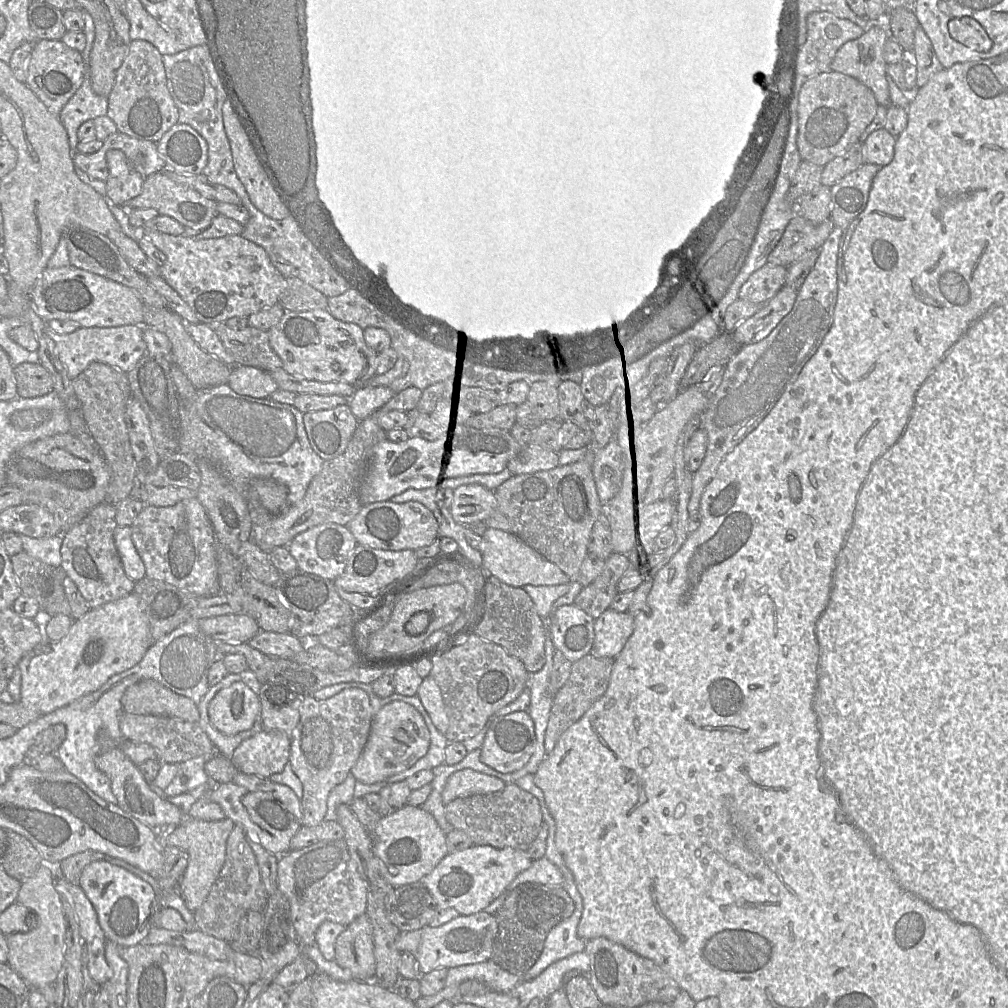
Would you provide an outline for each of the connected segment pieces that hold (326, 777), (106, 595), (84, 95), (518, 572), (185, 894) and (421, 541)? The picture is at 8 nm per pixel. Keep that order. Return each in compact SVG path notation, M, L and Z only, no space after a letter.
M348 688L326 700L304 696L300 719L291 734L289 764L303 787L302 826L316 827L325 820L331 791L341 784L359 759L367 742L373 715L368 694Z
M86 517L69 529L63 537L61 567L74 581L90 609L134 592L136 582L125 574L115 545L114 531L117 526L115 519L98 520Z
M84 12L83 17L85 22L83 32L86 37L86 45L81 52L85 70L84 80L60 112L60 121L67 131L72 151L76 151L80 143L77 136L79 127L88 120L107 115L109 106L109 97L100 96L92 89L90 52L95 39L95 26L90 13Z
M487 528L484 536L483 567L490 576L512 587L526 585L552 586L570 584L568 576L554 563L527 545L517 536L495 528Z
M186 816L185 820L180 825L175 826L170 833L166 834L165 836L160 836L159 839L162 842L163 852L166 846L173 846L186 851L189 855L187 867L178 882L177 888L179 894L185 902L186 907L191 912L196 911L202 905L207 895L209 894L214 882L218 878L225 862L227 839L234 826L234 821L228 817L219 821L205 821Z
M388 500L363 505L347 527L358 544L390 551L417 550L439 537L439 524L434 514L416 501L393 503Z

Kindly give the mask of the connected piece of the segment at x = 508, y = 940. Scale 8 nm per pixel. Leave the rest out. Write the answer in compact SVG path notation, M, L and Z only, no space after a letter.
M525 882L519 885L496 912L497 933L494 939L491 959L502 969L518 975L525 975L539 958L549 932L567 920L575 910L575 904L564 887L546 887L538 883Z

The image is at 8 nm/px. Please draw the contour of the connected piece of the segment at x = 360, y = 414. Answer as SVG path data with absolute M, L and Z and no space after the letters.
M364 385L356 388L348 405L354 416L361 421L379 411L394 395L389 387Z

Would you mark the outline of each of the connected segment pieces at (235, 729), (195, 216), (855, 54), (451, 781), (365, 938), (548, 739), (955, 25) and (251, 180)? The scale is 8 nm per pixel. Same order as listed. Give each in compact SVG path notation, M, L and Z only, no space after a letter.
M244 679L221 689L210 702L208 714L218 731L233 736L251 729L260 719L260 711L257 687Z
M157 172L145 178L140 195L122 207L127 210L153 208L160 215L172 217L186 228L201 229L208 227L218 215L217 203L198 191L175 182L167 172Z
M884 22L874 23L859 38L846 42L837 51L830 66L832 71L849 75L863 83L873 92L877 103L886 107L891 105L890 93L886 80L887 63L883 57L884 45L888 38L889 33Z
M464 769L448 778L442 792L442 801L446 806L456 798L490 794L503 790L505 786L506 783L499 778L472 769Z
M366 913L346 926L337 937L335 961L340 967L350 970L355 980L375 980L372 925Z
M591 653L573 662L570 676L556 693L545 735L546 756L552 753L563 733L579 721L608 689L615 659L597 658Z
M971 17L954 18L948 22L950 36L957 42L977 52L988 52L993 46L982 25Z
M227 99L224 101L222 111L225 132L231 146L234 168L252 203L258 210L272 219L282 220L288 217L287 209L282 204L278 194L274 190L274 187L272 186L266 172L264 171L254 152L242 124L240 123L230 102Z

